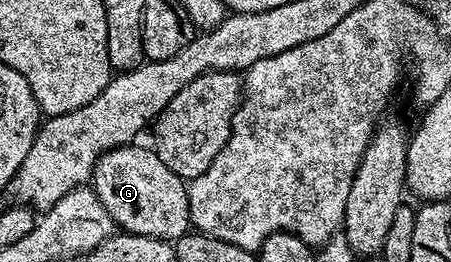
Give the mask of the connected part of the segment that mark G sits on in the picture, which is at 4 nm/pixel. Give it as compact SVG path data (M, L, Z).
M128 145L97 161L93 190L120 232L176 241L192 230L187 183L157 157L150 146Z

